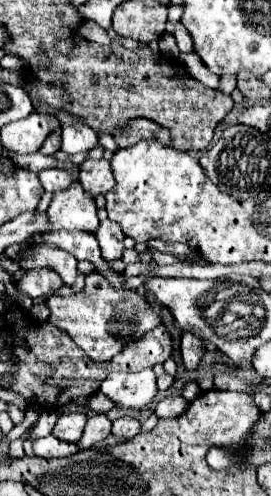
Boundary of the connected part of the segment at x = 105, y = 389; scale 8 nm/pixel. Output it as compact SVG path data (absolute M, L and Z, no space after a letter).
M153 369L137 373L111 373L101 383L101 393L121 409L143 409L157 395Z

